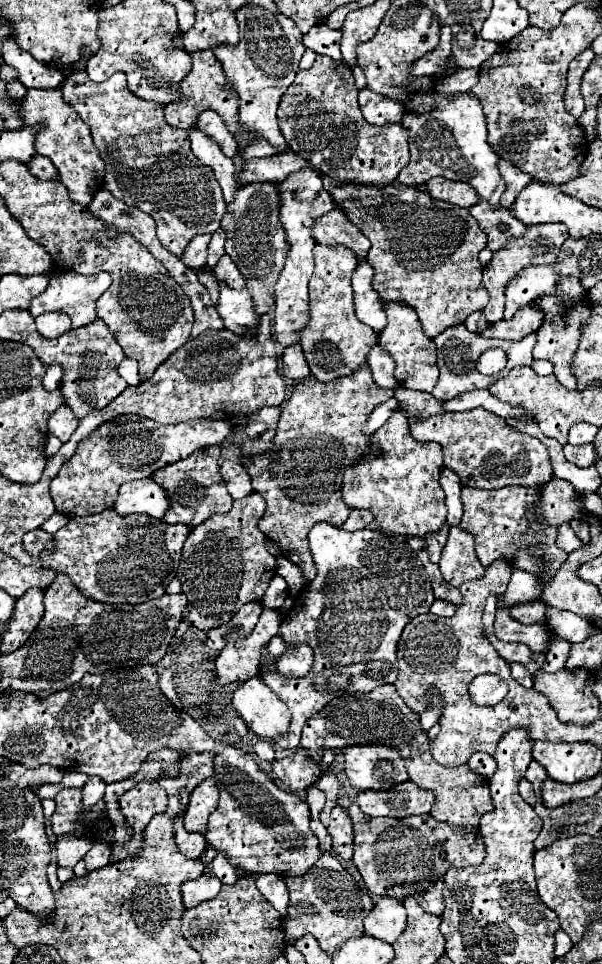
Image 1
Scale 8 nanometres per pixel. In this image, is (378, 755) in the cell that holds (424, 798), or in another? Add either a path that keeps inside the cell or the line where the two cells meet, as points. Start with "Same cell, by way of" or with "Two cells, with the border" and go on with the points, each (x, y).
Two cells, with the border (356, 791), (385, 791), (391, 789), (392, 787), (395, 787), (397, 784), (409, 780)

